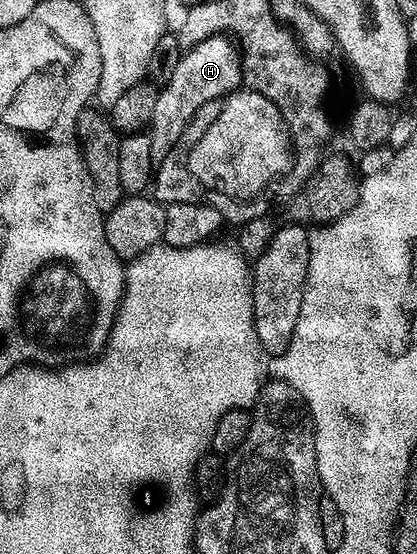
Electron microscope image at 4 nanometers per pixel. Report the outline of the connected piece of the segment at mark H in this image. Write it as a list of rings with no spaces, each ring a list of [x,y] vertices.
[[[231,36],[207,37],[189,44],[185,49],[188,50],[180,53],[178,63],[159,86],[157,102],[148,124],[150,155],[156,165],[167,160],[178,147],[176,145],[183,140],[189,122],[203,105],[227,97],[242,85],[241,55]]]

